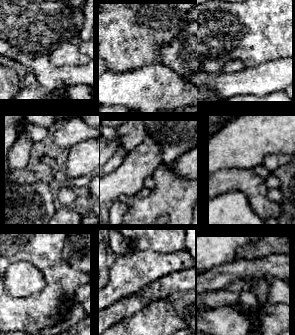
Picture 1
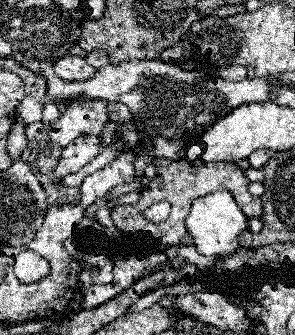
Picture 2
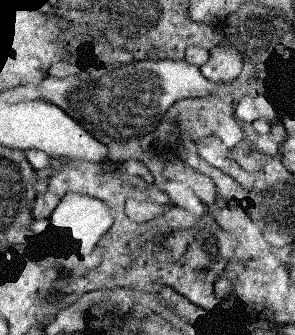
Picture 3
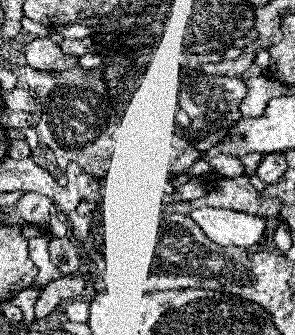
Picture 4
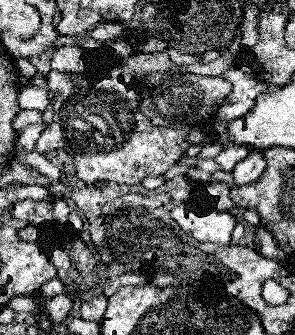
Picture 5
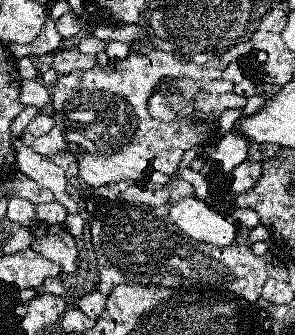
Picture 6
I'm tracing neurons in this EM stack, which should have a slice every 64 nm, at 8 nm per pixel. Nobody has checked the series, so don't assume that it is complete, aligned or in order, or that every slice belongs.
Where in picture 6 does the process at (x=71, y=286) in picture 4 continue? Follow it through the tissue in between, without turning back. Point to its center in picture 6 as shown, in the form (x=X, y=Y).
(x=44, y=310)

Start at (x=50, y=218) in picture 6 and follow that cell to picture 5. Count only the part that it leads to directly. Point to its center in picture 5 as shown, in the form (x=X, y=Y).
(x=61, y=210)

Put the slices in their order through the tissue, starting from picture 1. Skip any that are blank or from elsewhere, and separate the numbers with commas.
1, 2, 3, 4, 5, 6

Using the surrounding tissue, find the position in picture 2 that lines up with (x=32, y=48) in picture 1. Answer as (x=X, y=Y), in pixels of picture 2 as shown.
(x=38, y=61)

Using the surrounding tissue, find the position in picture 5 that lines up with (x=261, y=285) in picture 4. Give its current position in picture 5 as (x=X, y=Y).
(x=238, y=281)

